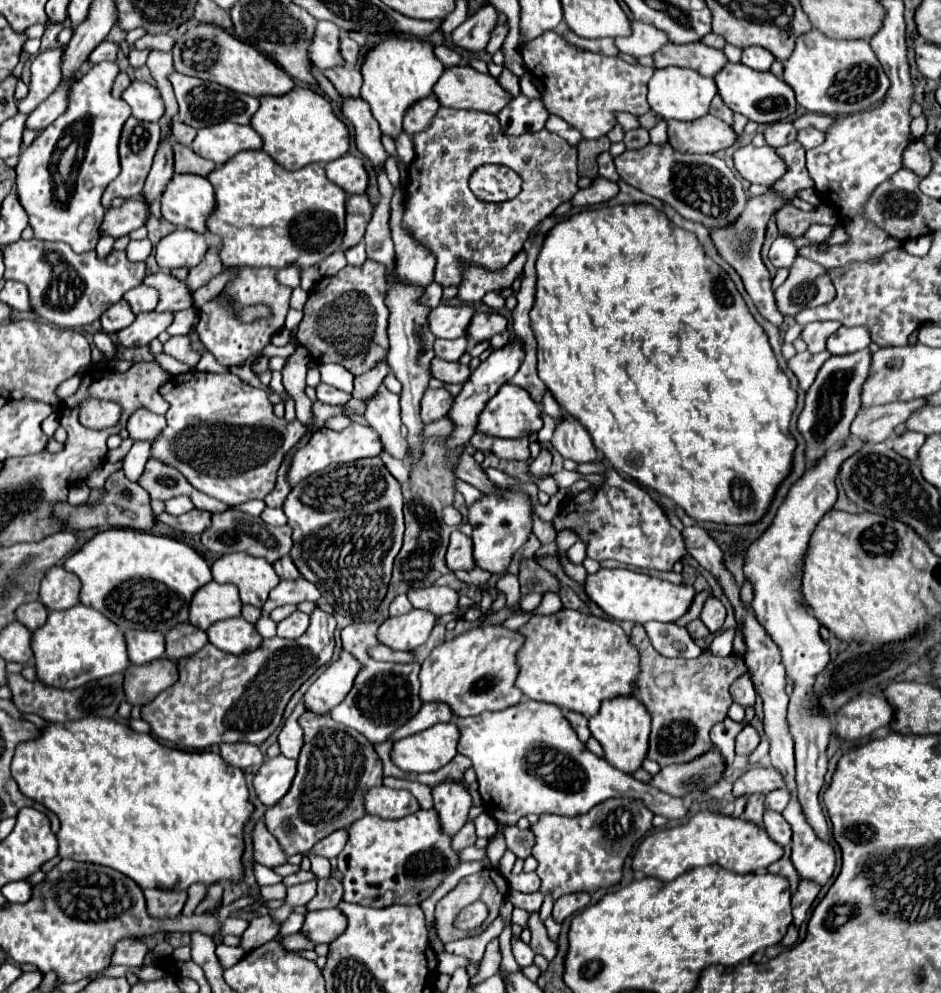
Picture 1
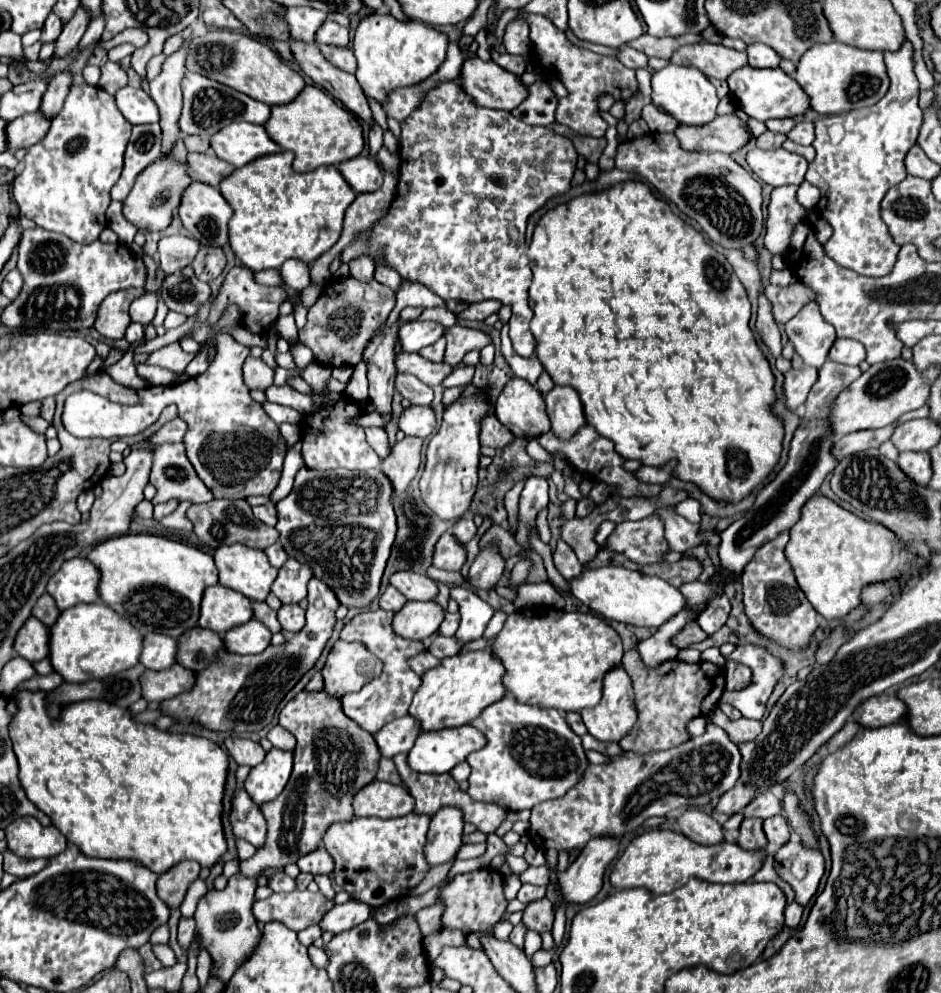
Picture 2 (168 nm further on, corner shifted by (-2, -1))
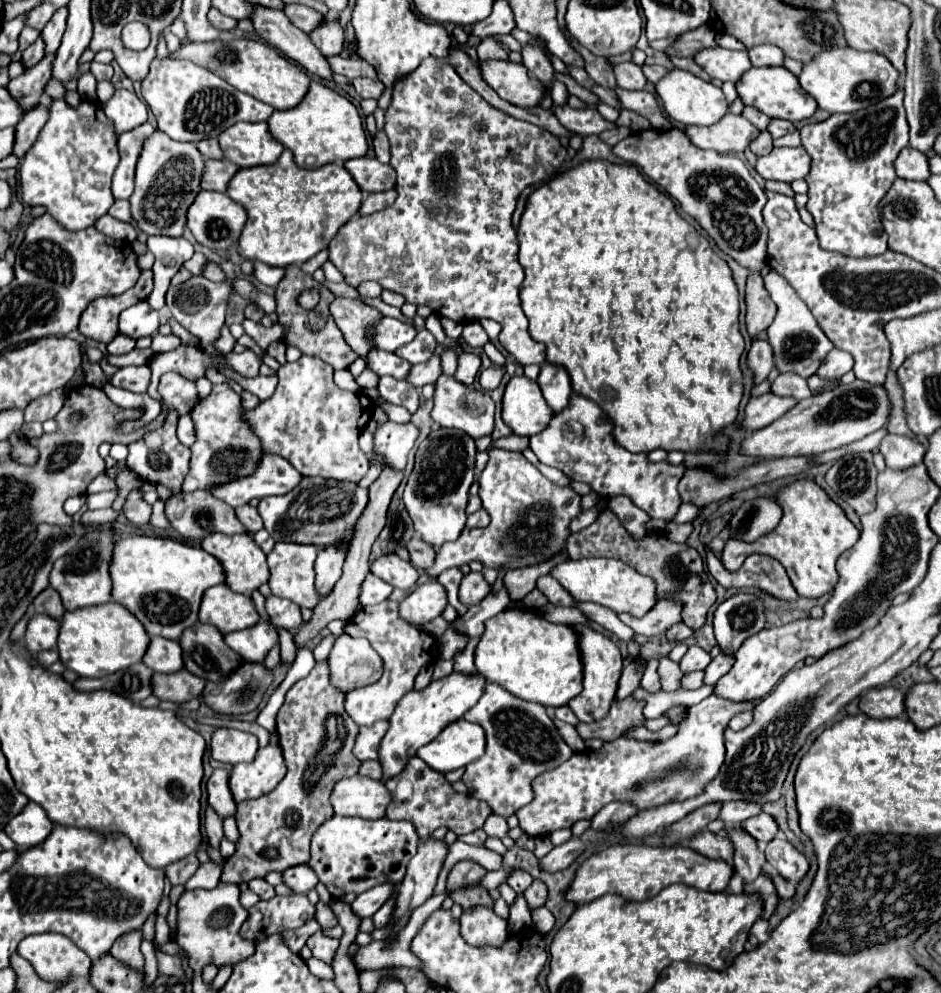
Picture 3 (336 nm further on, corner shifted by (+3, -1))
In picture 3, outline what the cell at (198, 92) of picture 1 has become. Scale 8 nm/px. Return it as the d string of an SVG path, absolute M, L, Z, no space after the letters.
M153 60L149 74L141 82L141 92L157 118L159 130L167 132L171 138L183 142L201 142L205 138L217 138L223 130L239 120L263 122L273 114L273 106L233 88L223 78L215 76L205 66L191 60Z

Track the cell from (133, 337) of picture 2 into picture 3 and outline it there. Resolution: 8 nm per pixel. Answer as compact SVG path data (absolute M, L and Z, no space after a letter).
M115 336L113 342L107 344L107 352L109 354L115 354L115 356L121 356L121 354L127 354L135 348L135 342L131 342L131 338L123 338L123 336Z

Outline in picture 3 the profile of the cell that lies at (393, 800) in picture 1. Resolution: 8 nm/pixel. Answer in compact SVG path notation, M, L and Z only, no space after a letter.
M359 774L339 780L331 792L331 806L335 814L359 816L367 820L383 818L389 800L391 794L387 794L387 788L381 780Z

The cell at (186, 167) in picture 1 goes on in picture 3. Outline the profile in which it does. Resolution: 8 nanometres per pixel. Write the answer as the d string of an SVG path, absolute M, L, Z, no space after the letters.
M205 160L205 170L203 170L203 190L215 190L215 192L227 192L229 180L235 176L239 166L233 162L225 160Z

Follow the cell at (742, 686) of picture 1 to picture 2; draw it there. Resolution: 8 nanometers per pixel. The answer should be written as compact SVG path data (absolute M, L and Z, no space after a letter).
M726 662L724 668L726 668L726 690L738 692L752 684L752 670L748 670L748 666L736 664L736 662Z

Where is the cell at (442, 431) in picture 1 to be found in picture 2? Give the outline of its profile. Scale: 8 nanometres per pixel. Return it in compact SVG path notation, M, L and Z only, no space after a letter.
M406 436L402 442L394 444L392 454L382 462L380 468L384 470L384 474L388 474L388 478L392 478L396 494L402 494L404 488L418 474L422 462L422 444L424 438Z

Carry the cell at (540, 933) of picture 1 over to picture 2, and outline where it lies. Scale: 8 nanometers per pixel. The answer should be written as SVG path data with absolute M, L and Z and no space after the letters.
M544 898L544 902L532 902L532 906L526 906L524 910L524 926L526 930L534 930L538 934L550 932L554 922L552 902Z

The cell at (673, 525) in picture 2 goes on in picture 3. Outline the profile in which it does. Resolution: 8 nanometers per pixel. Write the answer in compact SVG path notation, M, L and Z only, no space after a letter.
M573 392L567 410L555 414L543 432L531 436L533 452L539 462L561 470L567 478L575 482L591 484L591 488L603 498L625 494L651 518L663 518L671 522L681 504L681 498L677 494L677 482L685 472L685 464L681 462L675 466L667 460L651 462L645 452L631 454L623 446L615 444L613 426L601 428L595 416L601 416L601 408L593 400Z

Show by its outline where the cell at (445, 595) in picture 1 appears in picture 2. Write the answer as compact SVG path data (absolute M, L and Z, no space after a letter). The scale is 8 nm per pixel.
M396 572L396 574L392 574L390 584L394 588L398 588L408 600L430 602L430 600L436 600L436 596L438 596L438 584L422 574Z

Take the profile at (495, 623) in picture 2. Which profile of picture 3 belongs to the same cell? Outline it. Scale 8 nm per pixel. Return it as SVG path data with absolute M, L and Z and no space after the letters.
M469 640L467 646L461 650L461 654L455 654L453 656L453 672L459 672L459 674L477 674L475 666L473 666L473 652L475 652L475 646L477 646L477 640Z

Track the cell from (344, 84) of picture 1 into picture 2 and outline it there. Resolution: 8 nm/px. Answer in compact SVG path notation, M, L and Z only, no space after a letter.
M322 44L320 50L322 50L324 58L326 58L332 66L336 66L336 68L340 68L340 70L344 70L344 72L356 74L356 68L358 68L358 66L356 66L356 58L354 58L354 54L352 54L352 48L338 50L338 48L334 48L334 46Z

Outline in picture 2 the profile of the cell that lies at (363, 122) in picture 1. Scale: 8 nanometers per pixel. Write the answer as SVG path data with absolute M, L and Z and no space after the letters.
M290 38L290 48L300 70L310 76L316 86L324 88L330 96L336 96L346 110L350 110L354 116L372 126L374 118L368 98L364 98L364 92L360 90L360 84L354 74L344 74L342 70L336 70L330 62L324 60L318 46L308 46Z

